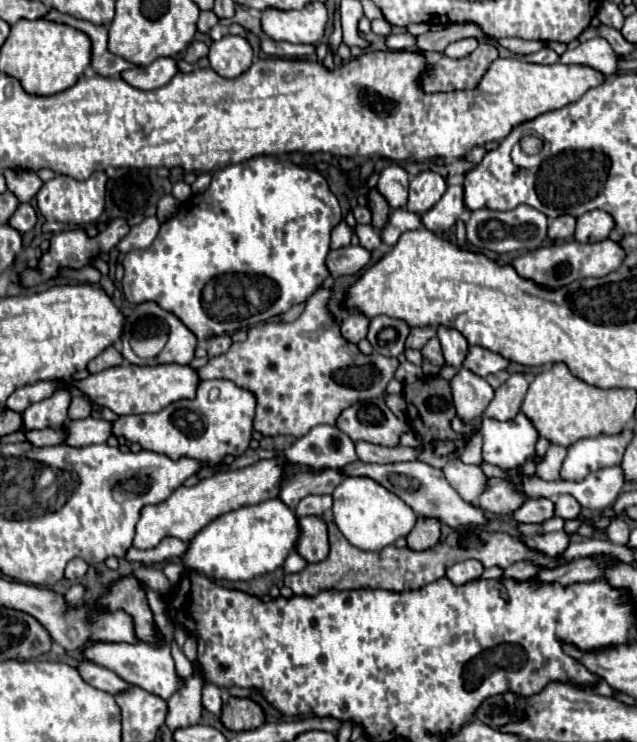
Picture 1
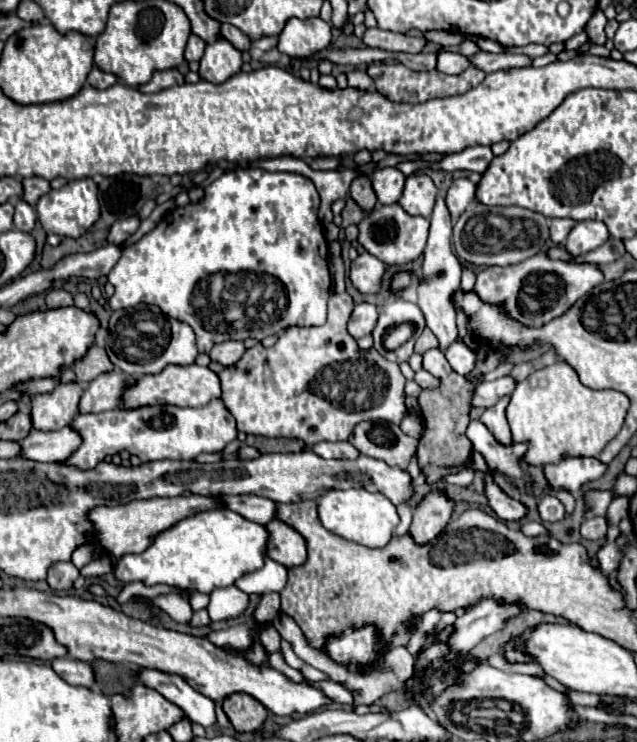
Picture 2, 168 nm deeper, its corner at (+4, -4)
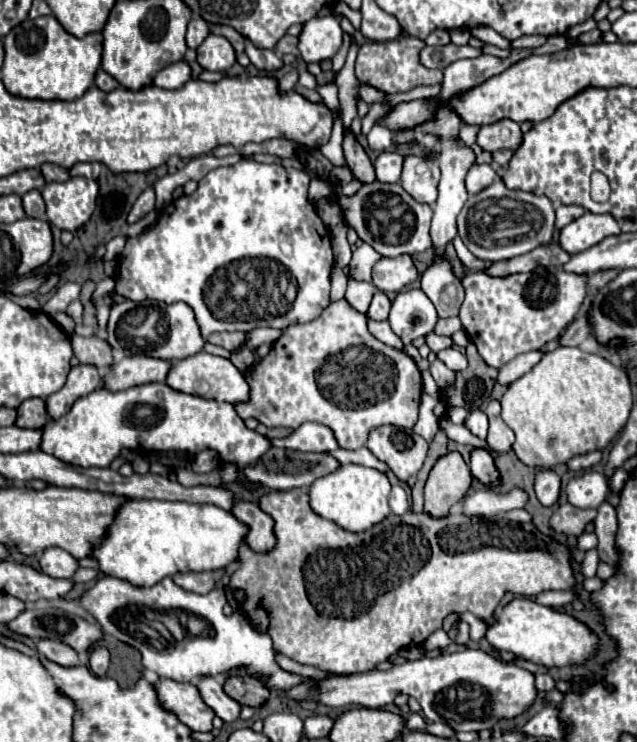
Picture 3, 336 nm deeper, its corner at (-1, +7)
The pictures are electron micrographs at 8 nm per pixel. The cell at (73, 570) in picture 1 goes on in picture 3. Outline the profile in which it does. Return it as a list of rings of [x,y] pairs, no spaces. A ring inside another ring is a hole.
[[[47,548],[43,550],[41,558],[39,558],[41,570],[51,576],[51,578],[63,578],[63,580],[71,580],[73,574],[79,568],[77,558],[73,558],[69,552],[61,550],[61,548]]]

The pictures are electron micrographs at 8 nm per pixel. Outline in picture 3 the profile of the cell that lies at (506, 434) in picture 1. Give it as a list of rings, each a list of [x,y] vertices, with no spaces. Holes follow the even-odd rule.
[[[471,410],[469,416],[467,416],[467,420],[465,420],[465,426],[467,426],[475,436],[479,436],[479,438],[485,438],[485,436],[487,436],[489,424],[487,424],[487,416],[485,416],[481,410]]]

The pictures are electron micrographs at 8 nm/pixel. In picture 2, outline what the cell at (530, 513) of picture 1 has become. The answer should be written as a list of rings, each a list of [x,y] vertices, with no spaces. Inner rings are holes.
[[[484,475],[484,495],[486,495],[486,499],[488,499],[490,509],[492,509],[500,519],[504,519],[504,521],[518,521],[518,519],[522,519],[522,517],[526,515],[526,507],[524,507],[520,501],[508,497],[508,495],[494,483],[492,475]]]

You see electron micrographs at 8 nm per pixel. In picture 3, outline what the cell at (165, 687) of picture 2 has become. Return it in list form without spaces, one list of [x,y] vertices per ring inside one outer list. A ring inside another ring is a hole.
[[[201,676],[195,680],[195,688],[199,690],[203,702],[223,720],[223,722],[233,722],[239,716],[241,704],[229,698],[223,692],[223,676]]]

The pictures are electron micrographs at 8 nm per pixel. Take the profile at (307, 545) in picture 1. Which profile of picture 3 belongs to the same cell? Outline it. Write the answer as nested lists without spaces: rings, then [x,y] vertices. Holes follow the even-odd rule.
[[[239,500],[239,504],[235,504],[235,508],[231,512],[235,514],[235,518],[243,520],[249,526],[247,546],[253,552],[267,554],[269,550],[275,548],[275,544],[277,544],[275,520],[267,512],[263,512],[257,504],[245,502],[245,500]]]

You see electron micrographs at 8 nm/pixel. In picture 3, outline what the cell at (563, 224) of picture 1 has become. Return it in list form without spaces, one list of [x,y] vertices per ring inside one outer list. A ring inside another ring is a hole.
[[[559,206],[557,208],[557,222],[555,222],[555,226],[563,228],[563,226],[567,226],[569,222],[577,220],[583,214],[585,214],[585,210],[581,206]]]

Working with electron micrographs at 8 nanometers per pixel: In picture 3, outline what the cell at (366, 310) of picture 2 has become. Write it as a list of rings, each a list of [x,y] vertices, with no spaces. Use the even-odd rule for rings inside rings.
[[[377,292],[369,304],[369,310],[367,310],[367,316],[371,320],[387,320],[387,312],[391,308],[391,300],[383,294],[383,292]]]

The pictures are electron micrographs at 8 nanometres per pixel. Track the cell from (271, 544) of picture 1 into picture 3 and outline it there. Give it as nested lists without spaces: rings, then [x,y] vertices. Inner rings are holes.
[[[131,500],[119,508],[107,540],[91,556],[99,560],[107,576],[129,580],[135,586],[151,586],[177,572],[207,572],[229,566],[239,558],[247,532],[245,522],[215,504]]]

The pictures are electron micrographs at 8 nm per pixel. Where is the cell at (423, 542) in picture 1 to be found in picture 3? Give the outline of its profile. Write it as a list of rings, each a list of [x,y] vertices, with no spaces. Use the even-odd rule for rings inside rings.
[[[457,452],[441,456],[425,484],[425,512],[431,518],[445,518],[463,500],[471,486],[471,470]]]

